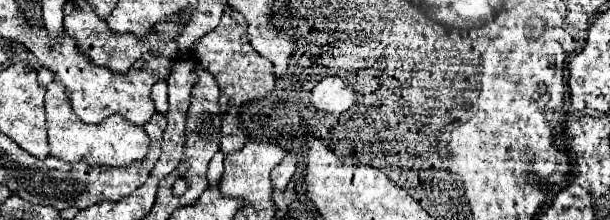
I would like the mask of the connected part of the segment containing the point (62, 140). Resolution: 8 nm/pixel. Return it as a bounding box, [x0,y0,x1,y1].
[46,82,148,166]

